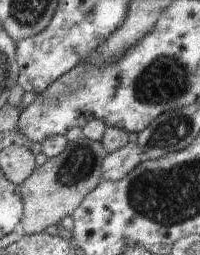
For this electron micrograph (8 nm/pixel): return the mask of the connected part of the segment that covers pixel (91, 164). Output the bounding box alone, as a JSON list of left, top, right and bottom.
[19,136,108,235]

